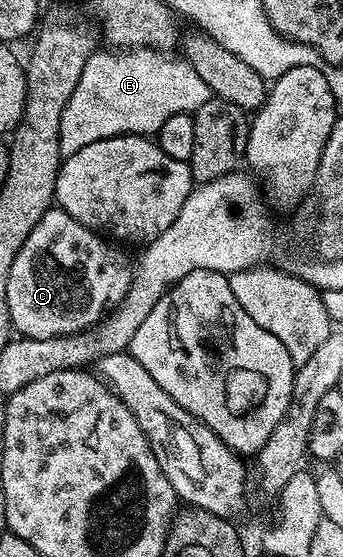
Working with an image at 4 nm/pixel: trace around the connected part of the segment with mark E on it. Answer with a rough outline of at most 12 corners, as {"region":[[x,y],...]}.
{"region":[[96,51],[60,119],[69,155],[212,100],[181,56]]}

